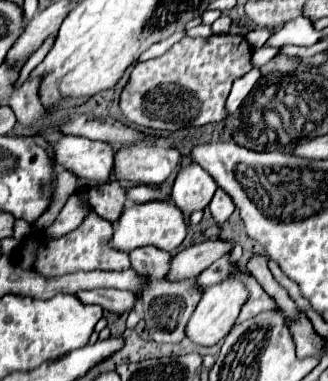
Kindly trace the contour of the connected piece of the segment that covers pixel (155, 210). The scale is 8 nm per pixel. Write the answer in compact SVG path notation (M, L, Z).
M152 200L152 202L144 202L144 204L128 204L122 210L122 216L118 218L118 222L114 224L114 236L112 236L112 248L130 252L134 248L140 246L156 246L160 250L172 252L176 250L184 238L186 238L186 220L184 214L170 202L170 200Z

